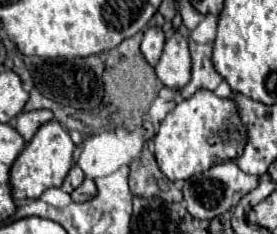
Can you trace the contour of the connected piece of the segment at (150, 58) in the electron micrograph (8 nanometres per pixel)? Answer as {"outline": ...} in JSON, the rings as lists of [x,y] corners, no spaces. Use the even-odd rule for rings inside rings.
{"outline":[[[152,27],[152,29],[144,31],[144,39],[142,39],[140,49],[142,49],[142,53],[150,65],[158,63],[158,59],[162,55],[164,41],[166,41],[166,37],[164,37],[164,31],[160,27]]]}

